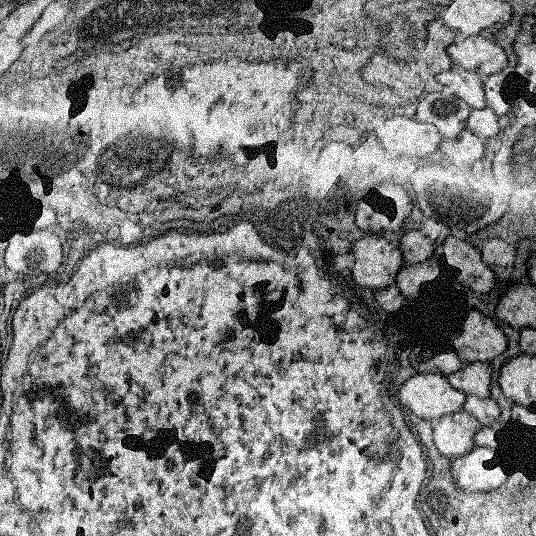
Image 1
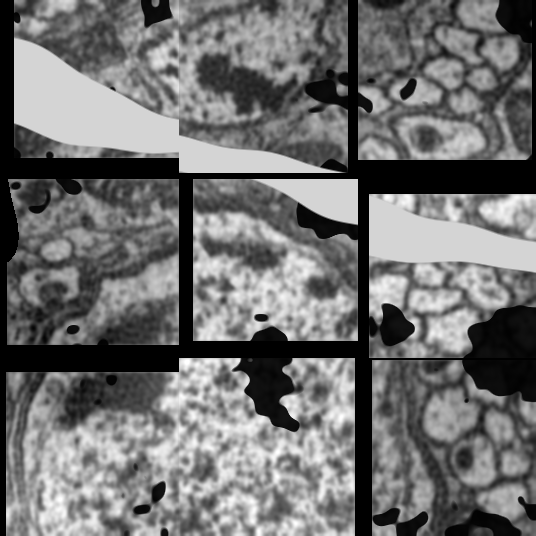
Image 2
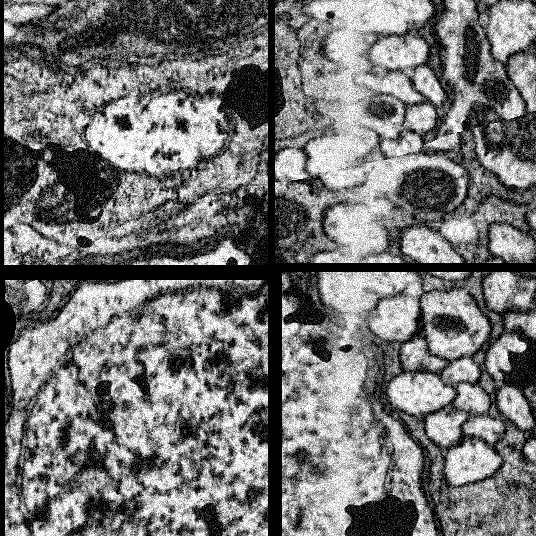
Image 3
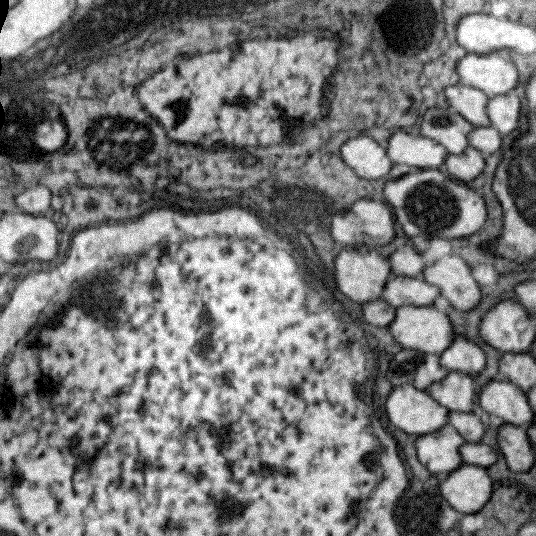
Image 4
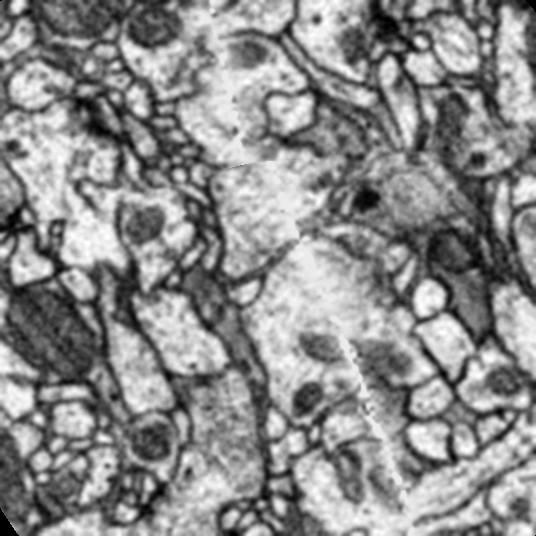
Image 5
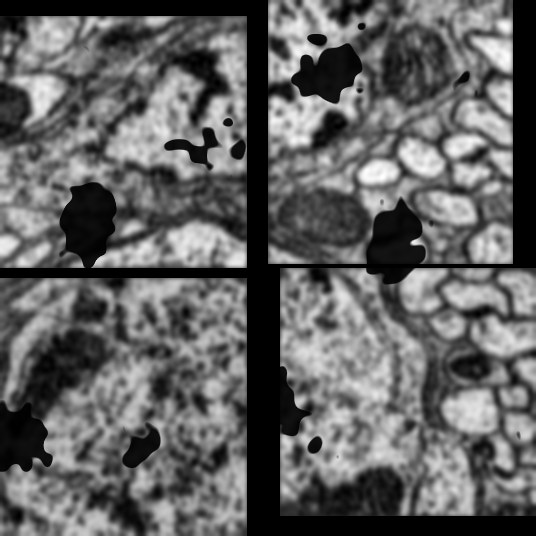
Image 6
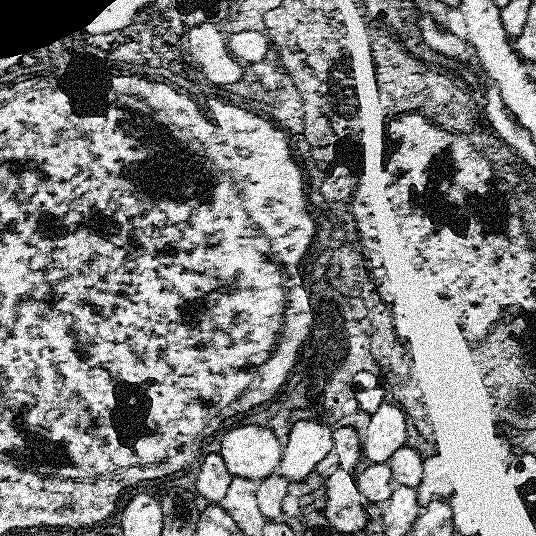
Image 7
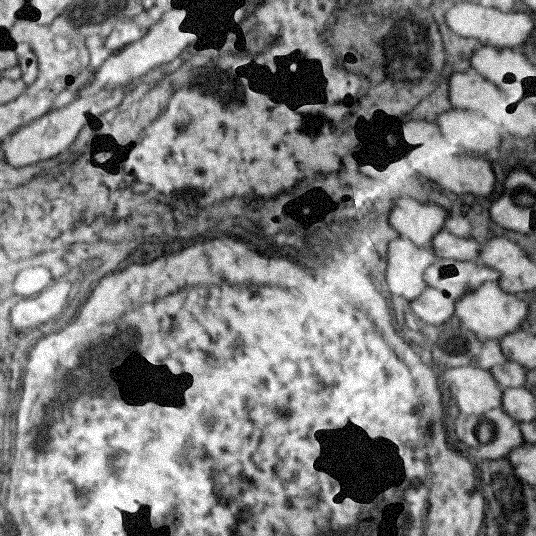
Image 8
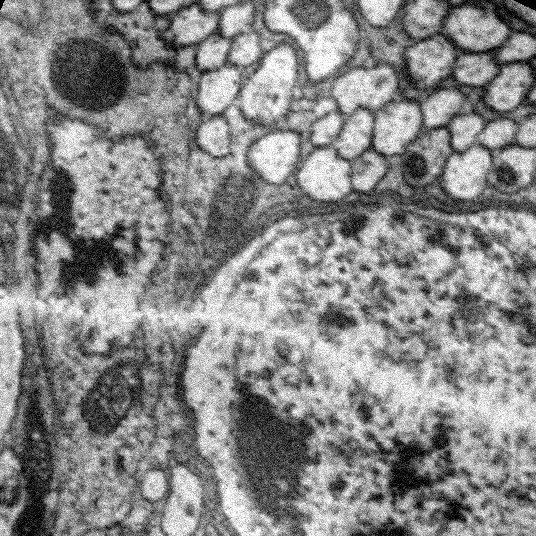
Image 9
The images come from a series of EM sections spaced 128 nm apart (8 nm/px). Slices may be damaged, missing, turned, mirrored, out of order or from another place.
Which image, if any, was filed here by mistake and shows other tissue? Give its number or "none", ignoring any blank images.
5

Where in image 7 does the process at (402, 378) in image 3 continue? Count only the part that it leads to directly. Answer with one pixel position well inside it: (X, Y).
(142, 526)

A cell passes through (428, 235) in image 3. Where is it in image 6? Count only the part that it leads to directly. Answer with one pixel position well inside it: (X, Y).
(532, 299)

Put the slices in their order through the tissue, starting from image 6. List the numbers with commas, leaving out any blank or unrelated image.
6, 8, 7, 9, 2, 4, 1, 3

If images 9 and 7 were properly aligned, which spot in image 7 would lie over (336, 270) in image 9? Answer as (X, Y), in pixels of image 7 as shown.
(189, 365)

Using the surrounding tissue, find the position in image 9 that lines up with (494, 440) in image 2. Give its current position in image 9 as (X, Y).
(495, 149)

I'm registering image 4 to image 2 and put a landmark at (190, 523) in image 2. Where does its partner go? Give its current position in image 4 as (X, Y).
(157, 470)

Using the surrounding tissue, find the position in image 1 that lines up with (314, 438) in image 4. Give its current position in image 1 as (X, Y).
(342, 429)

